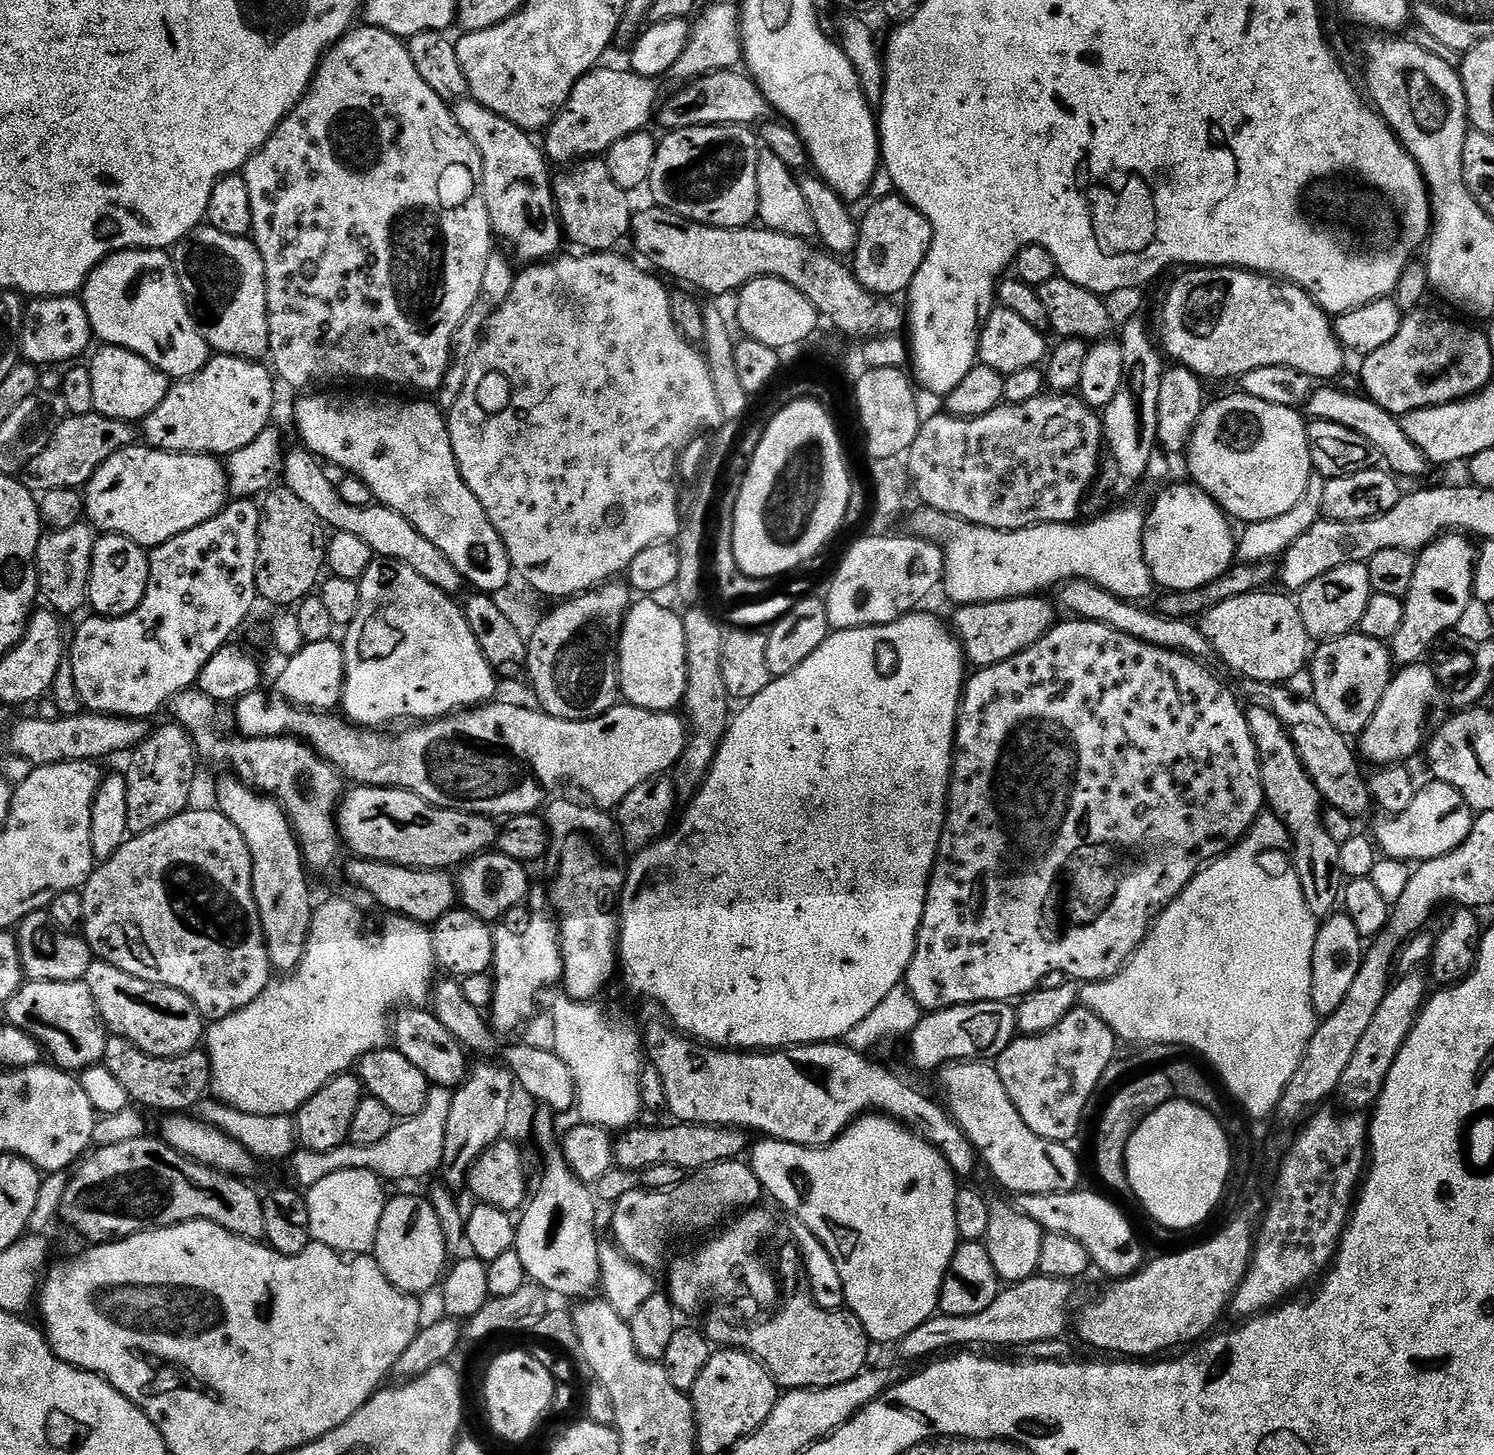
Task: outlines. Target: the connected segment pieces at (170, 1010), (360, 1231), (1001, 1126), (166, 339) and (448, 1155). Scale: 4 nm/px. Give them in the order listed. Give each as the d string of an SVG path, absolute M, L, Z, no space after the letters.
M93 959L86 982L92 991L94 1002L98 1006L98 1014L104 1027L114 1036L121 1036L138 1046L146 1054L158 1058L174 1058L187 1052L197 1051L206 1036L206 1021L200 1015L198 1006L173 988L163 988L160 984L151 984L142 978L134 978L134 974L126 974L126 970L118 970L118 966L110 966L105 960Z
M342 1170L330 1174L307 1189L310 1210L310 1234L317 1244L330 1246L335 1252L368 1254L376 1247L378 1222L382 1222L386 1195L385 1181L366 1170Z
M957 1062L955 1064L945 1064L939 1069L938 1077L940 1076L940 1092L944 1095L942 1099L943 1107L946 1109L949 1116L956 1121L956 1124L964 1133L966 1138L970 1138L970 1142L976 1148L976 1155L986 1167L992 1171L992 1176L1004 1188L1009 1188L1012 1194L1025 1196L1026 1194L1038 1194L1045 1196L1046 1194L1067 1194L1075 1192L1081 1187L1080 1184L1080 1164L1076 1161L1076 1156L1071 1152L1067 1143L1058 1140L1047 1140L1038 1134L1034 1134L1034 1130L1030 1130L1030 1126L1026 1126L1026 1122L1022 1122L1022 1114L1018 1114L1018 1110L1014 1106L1014 1102L1010 1102L1010 1094L1006 1094L1006 1086L1002 1086L1002 1078L998 1078L995 1067L988 1062Z
M128 248L125 252L113 252L111 256L106 257L106 259L88 275L88 281L85 282L82 289L82 299L86 314L90 318L93 337L95 337L97 341L103 342L104 344L113 344L119 348L125 348L134 354L138 354L142 358L146 358L146 362L150 362L158 370L162 370L169 378L192 376L195 372L200 372L202 366L208 364L210 359L208 343L200 332L199 323L189 305L184 287L180 284L180 273L176 267L173 266L171 255L169 255L167 251L158 248Z
M473 1063L464 1083L453 1091L438 1171L449 1188L463 1189L474 1162L478 1162L480 1155L507 1133L504 1131L508 1128L508 1115L512 1112L512 1088L514 1092L514 1077L503 1063Z

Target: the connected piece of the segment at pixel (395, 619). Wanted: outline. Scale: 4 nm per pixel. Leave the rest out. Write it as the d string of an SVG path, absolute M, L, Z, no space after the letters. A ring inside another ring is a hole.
M374 558L370 562L370 566L366 570L366 574L358 582L360 585L360 605L358 606L358 614L354 618L352 624L347 625L348 632L342 639L342 647L344 649L344 694L342 697L342 712L351 723L361 727L373 730L383 729L383 724L392 724L395 720L408 720L404 722L427 722L429 720L438 720L442 716L450 716L457 710L467 710L475 708L485 702L491 701L492 696L496 692L497 673L486 662L486 658L482 654L482 650L478 646L478 642L474 638L474 634L470 634L470 626L466 622L461 605L456 604L451 595L442 590L438 590L430 582L426 582L426 578L422 578L422 574L418 574L414 570L410 570L410 566L406 566L397 560L389 560L387 558Z

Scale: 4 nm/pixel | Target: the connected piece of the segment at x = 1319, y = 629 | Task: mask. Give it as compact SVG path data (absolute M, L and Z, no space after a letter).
M1367 564L1338 566L1338 570L1330 570L1330 574L1314 578L1314 582L1310 582L1310 586L1298 594L1302 622L1309 637L1313 641L1323 642L1357 631L1362 622L1362 614L1366 614L1366 606L1370 606L1373 595Z

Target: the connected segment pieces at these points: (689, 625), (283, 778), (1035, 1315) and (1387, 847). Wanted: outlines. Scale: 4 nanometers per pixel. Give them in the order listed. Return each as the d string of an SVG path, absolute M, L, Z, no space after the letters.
M692 606L683 613L682 619L686 630L686 666L688 667L688 685L682 705L686 713L686 723L690 729L688 744L684 747L684 752L680 755L680 761L676 763L674 769L674 779L677 793L681 797L691 798L700 791L708 772L712 768L714 758L720 749L720 743L724 741L724 736L728 733L730 723L730 697L726 690L726 681L722 678L722 646L726 635L725 629L720 629L720 624L708 612L703 612L700 606Z
M199 687L187 688L185 692L180 692L166 705L167 711L172 711L171 719L183 724L187 728L192 740L196 744L196 755L201 761L213 764L220 770L231 770L241 780L247 783L248 787L263 792L264 795L272 797L280 803L284 813L288 816L288 821L292 823L292 831L296 833L296 838L300 842L300 851L304 854L304 863L309 873L328 872L340 860L340 829L336 826L335 815L339 809L340 801L346 795L345 777L328 760L324 760L311 748L310 745L298 740L294 736L275 736L274 738L249 738L239 734L232 736L220 736L216 740L216 748L208 740L207 736L216 736L220 732L220 712L221 705L216 703L210 694L201 692Z
M1039 1274L1032 1275L1028 1280L1018 1281L1001 1290L998 1298L994 1298L994 1302L990 1302L990 1306L986 1306L986 1310L982 1310L982 1314L966 1314L965 1316L937 1314L930 1317L926 1322L922 1322L922 1326L918 1326L918 1330L910 1330L910 1334L906 1334L906 1338L899 1340L900 1356L904 1360L925 1359L924 1361L927 1361L929 1358L935 1357L937 1354L947 1353L949 1350L972 1350L980 1346L976 1344L989 1344L992 1348L1022 1350L1026 1345L1034 1342L1061 1339L1067 1328L1069 1331L1070 1321L1074 1316L1072 1288L1074 1288L1074 1284L1070 1280L1059 1280Z
M1435 778L1429 784L1417 787L1416 796L1404 813L1389 815L1374 831L1376 847L1387 859L1405 862L1419 862L1450 854L1466 838L1472 829L1474 813L1471 806L1462 798L1454 786Z

